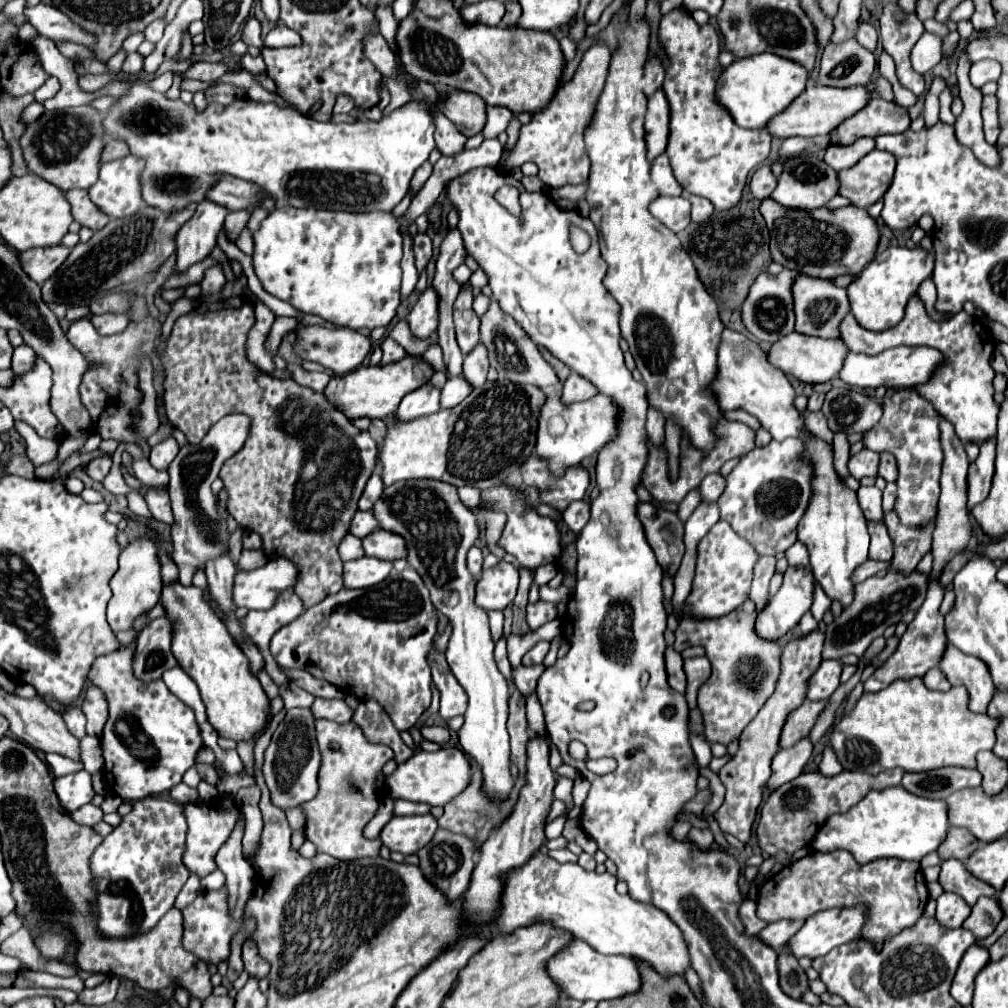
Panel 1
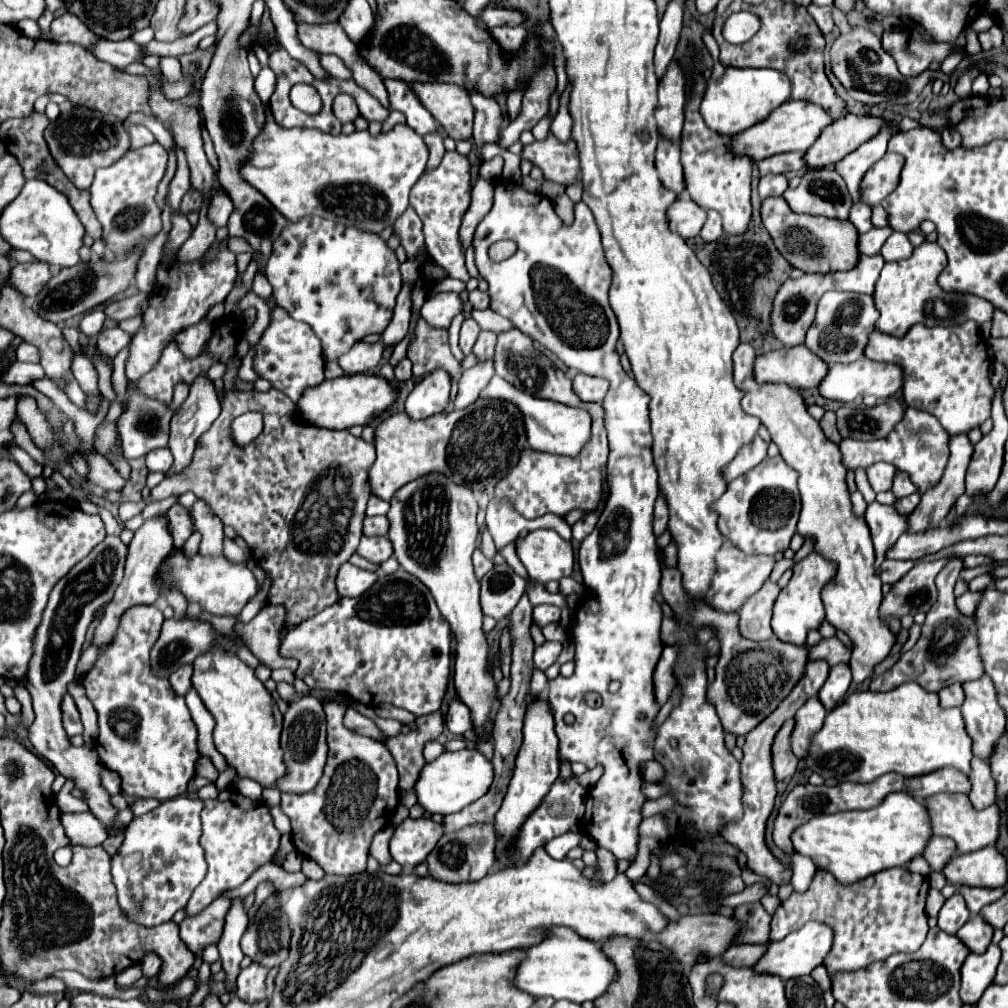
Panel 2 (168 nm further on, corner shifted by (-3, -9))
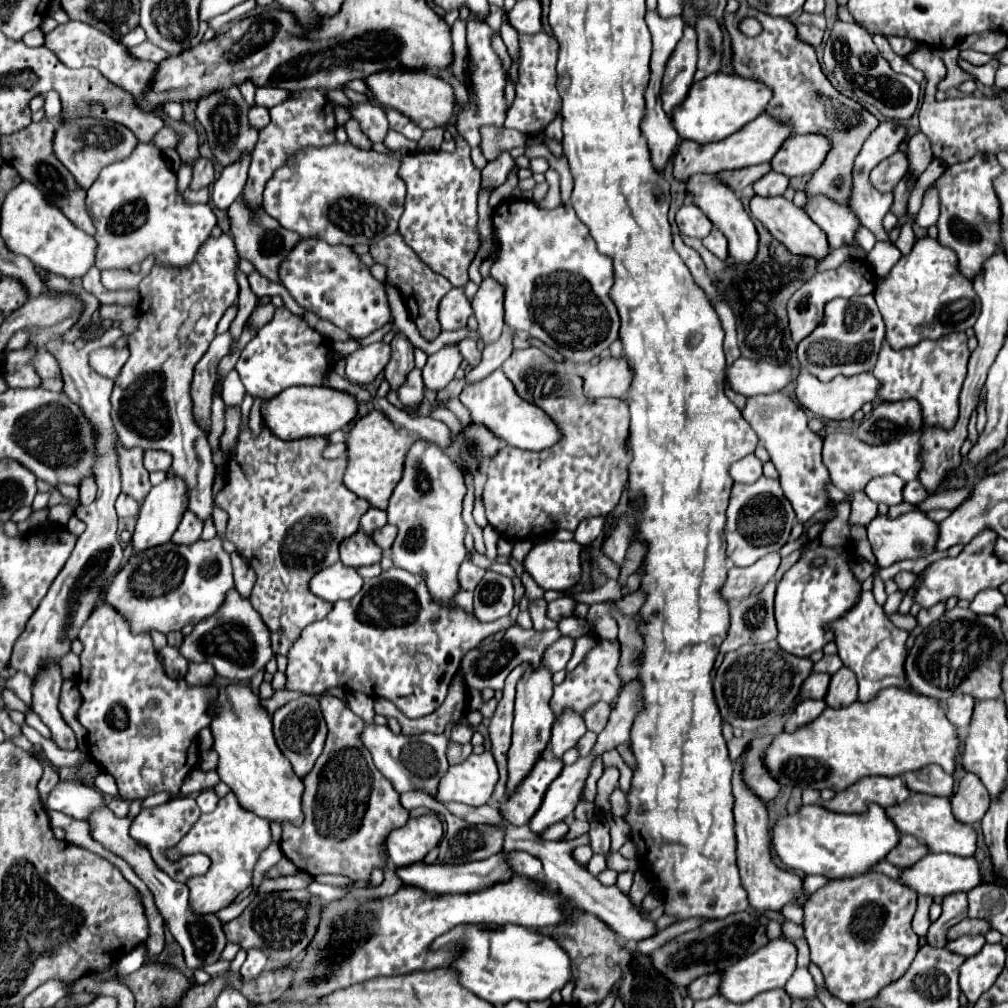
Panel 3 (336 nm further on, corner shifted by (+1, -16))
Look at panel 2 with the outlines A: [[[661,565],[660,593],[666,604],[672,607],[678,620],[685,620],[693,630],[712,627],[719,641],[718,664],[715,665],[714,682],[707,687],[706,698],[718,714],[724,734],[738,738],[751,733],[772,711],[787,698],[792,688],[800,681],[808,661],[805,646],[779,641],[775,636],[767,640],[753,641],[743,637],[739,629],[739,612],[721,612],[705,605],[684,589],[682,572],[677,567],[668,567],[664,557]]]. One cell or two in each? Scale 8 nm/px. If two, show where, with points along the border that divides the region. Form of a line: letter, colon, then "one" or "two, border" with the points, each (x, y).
A: one

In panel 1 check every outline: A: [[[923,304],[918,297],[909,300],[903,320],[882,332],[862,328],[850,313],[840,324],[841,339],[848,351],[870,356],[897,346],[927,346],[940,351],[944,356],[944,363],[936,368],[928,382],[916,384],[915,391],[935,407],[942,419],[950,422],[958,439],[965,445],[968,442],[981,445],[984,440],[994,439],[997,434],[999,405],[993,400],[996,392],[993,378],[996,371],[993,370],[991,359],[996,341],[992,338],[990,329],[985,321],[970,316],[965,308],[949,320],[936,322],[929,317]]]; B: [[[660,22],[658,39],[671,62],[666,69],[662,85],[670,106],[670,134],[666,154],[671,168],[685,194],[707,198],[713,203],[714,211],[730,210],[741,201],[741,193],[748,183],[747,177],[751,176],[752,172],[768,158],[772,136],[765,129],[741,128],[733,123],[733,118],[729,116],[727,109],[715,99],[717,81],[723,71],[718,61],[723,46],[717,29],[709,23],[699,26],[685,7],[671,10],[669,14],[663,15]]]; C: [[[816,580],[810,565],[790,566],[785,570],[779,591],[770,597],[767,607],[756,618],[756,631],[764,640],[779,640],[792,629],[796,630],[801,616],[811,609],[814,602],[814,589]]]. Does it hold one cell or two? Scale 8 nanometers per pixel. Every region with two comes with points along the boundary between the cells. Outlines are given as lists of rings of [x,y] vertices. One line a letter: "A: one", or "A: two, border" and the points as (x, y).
A: one
B: one
C: one

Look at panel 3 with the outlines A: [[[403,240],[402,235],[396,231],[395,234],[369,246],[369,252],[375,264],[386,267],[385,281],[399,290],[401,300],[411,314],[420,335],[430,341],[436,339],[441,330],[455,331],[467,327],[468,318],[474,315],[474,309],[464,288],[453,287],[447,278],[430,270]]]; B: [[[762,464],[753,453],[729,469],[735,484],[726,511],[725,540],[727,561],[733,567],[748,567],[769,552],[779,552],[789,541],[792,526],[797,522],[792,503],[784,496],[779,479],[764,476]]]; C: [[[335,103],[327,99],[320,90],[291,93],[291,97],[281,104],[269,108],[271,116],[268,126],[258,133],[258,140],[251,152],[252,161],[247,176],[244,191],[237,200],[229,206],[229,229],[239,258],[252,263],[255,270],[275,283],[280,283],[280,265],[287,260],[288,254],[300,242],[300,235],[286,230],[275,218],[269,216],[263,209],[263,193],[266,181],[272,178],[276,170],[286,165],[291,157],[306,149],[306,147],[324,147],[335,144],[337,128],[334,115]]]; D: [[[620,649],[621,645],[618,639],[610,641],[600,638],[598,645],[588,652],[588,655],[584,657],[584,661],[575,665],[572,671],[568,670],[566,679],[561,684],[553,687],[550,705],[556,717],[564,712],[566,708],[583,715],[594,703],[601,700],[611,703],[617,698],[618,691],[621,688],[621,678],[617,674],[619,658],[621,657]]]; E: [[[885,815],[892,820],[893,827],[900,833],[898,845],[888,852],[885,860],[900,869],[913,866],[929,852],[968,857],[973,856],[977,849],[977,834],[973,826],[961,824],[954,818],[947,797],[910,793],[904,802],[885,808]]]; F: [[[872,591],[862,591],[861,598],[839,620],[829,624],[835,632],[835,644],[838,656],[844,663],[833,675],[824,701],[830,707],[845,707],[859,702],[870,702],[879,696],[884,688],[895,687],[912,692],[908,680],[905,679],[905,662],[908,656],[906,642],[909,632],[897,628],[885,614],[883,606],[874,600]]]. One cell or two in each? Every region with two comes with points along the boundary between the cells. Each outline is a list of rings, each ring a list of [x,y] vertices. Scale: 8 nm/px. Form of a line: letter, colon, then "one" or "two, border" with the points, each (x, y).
A: two, border (453, 287), (438, 304), (437, 316), (441, 329)
B: two, border (763, 475), (752, 483), (735, 483)
C: two, border (242, 194), (244, 204), (249, 209), (254, 212), (260, 208), (262, 209)
D: one
E: two, border (900, 835), (909, 834), (916, 837), (929, 851)
F: two, border (844, 666), (849, 667), (856, 676), (859, 700)

